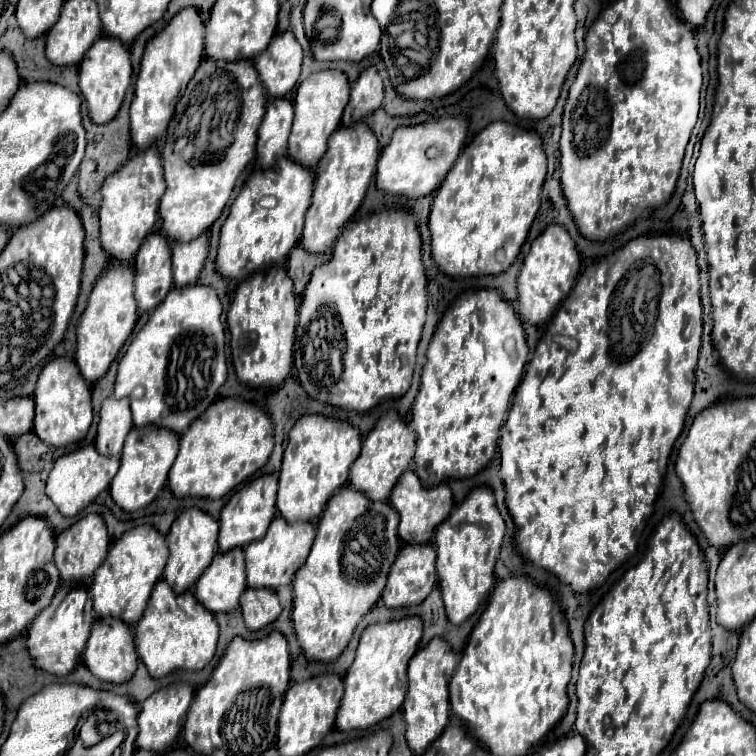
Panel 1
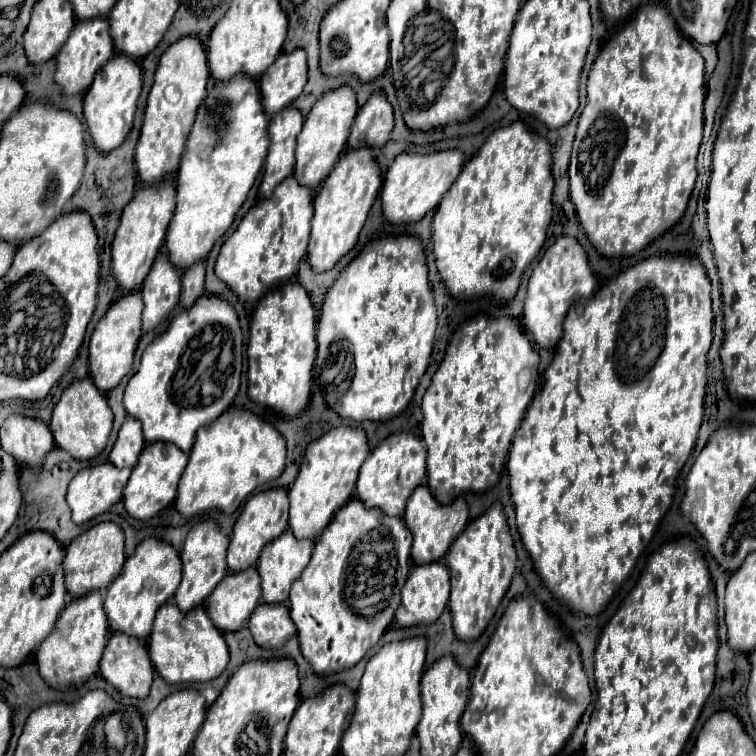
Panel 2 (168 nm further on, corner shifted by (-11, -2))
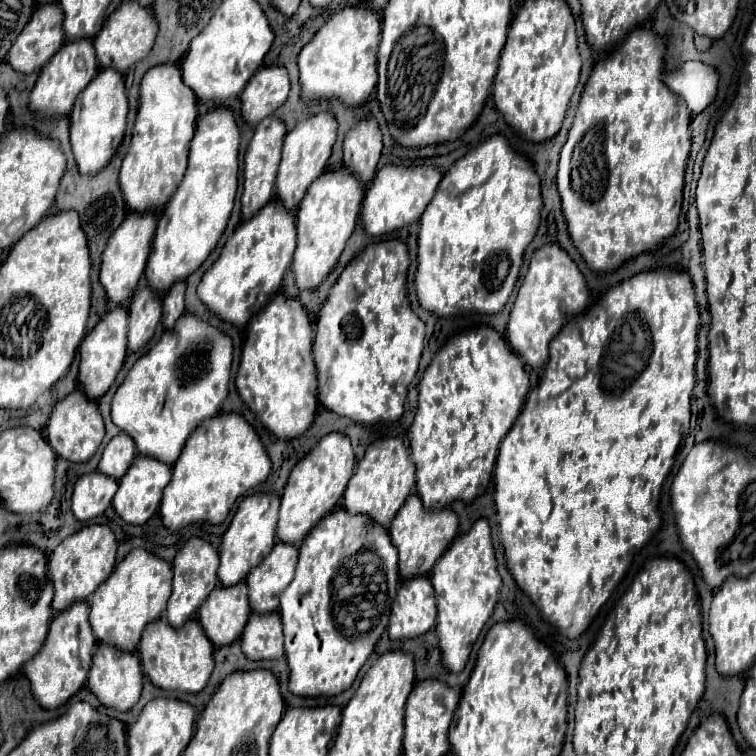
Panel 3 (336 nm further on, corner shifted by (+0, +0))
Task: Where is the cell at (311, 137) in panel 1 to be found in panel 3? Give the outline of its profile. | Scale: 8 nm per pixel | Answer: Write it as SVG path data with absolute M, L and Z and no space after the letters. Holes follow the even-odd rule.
M320 111L302 123L298 123L292 131L288 131L282 145L282 161L276 177L276 195L284 203L286 209L296 211L298 203L306 195L306 189L312 181L326 169L326 163L332 153L332 145L336 141L336 119L330 111Z

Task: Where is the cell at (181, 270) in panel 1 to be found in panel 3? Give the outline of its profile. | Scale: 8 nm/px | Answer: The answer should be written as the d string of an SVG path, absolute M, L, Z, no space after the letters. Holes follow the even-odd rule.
M178 281L164 295L164 299L162 299L162 309L164 309L162 323L164 323L166 329L172 329L172 325L176 323L176 319L186 311L186 307L184 307L184 293L186 293L186 283Z

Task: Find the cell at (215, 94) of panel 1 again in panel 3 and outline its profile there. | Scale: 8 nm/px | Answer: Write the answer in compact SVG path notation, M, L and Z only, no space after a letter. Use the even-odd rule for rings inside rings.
M228 107L208 109L196 121L194 137L188 147L188 167L184 179L180 181L176 193L170 197L160 215L152 253L146 265L148 285L158 295L164 295L172 283L184 281L204 263L204 259L216 247L234 207L238 189L240 139L240 127L236 125L234 111Z

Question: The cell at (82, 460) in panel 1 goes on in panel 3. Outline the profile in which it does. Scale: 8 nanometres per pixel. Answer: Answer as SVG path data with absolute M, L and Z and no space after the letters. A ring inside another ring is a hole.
M100 471L80 475L72 491L74 517L78 517L78 521L88 521L100 515L110 505L116 489L118 481Z

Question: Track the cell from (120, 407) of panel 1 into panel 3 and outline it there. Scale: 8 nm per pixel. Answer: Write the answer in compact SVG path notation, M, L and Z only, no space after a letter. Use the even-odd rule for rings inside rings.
M120 433L106 445L98 463L98 471L120 479L132 465L134 457L136 457L136 445L132 437L128 437L128 433Z

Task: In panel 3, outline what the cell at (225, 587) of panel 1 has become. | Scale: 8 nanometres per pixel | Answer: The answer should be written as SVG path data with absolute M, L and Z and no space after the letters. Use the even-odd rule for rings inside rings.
M244 581L222 587L218 585L212 591L212 597L204 601L198 611L198 621L208 633L208 639L220 647L230 645L234 639L240 637L252 609L248 603L248 587Z

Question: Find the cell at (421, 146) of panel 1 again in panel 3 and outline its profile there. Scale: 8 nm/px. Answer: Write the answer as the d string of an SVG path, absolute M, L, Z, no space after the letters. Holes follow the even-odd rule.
M384 165L370 187L366 189L366 197L362 203L362 223L368 235L382 235L400 227L406 227L420 219L428 201L432 199L436 187L442 181L442 173L432 167L402 167L402 165Z

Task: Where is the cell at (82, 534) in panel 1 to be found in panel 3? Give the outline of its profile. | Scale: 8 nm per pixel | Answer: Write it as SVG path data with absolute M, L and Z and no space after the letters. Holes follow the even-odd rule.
M86 525L78 533L70 535L64 543L60 543L48 561L50 579L54 585L52 607L56 611L64 611L68 605L88 599L96 587L110 577L116 565L116 549L118 541L112 529L106 525Z

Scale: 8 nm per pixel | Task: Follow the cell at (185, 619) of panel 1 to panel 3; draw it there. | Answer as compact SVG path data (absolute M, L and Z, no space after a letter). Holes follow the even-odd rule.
M164 619L152 621L144 633L142 641L138 645L138 655L142 659L142 669L146 677L162 689L172 691L188 691L198 693L206 687L210 673L214 669L214 645L208 641L204 629L200 629L198 621L186 621L180 629L174 629Z

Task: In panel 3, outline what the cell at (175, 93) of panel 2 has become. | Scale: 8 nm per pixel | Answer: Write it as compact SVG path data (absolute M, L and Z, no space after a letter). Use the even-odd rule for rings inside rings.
M178 61L156 65L146 71L146 75L140 83L140 107L138 107L136 123L132 129L132 143L130 143L130 149L128 149L128 153L122 161L122 169L120 169L120 189L124 189L126 205L132 211L156 211L158 213L164 209L170 195L176 191L176 185L184 177L186 149L188 149L188 143L194 133L196 117L198 117L198 99L192 93L192 89L188 89L188 85L184 85Z

